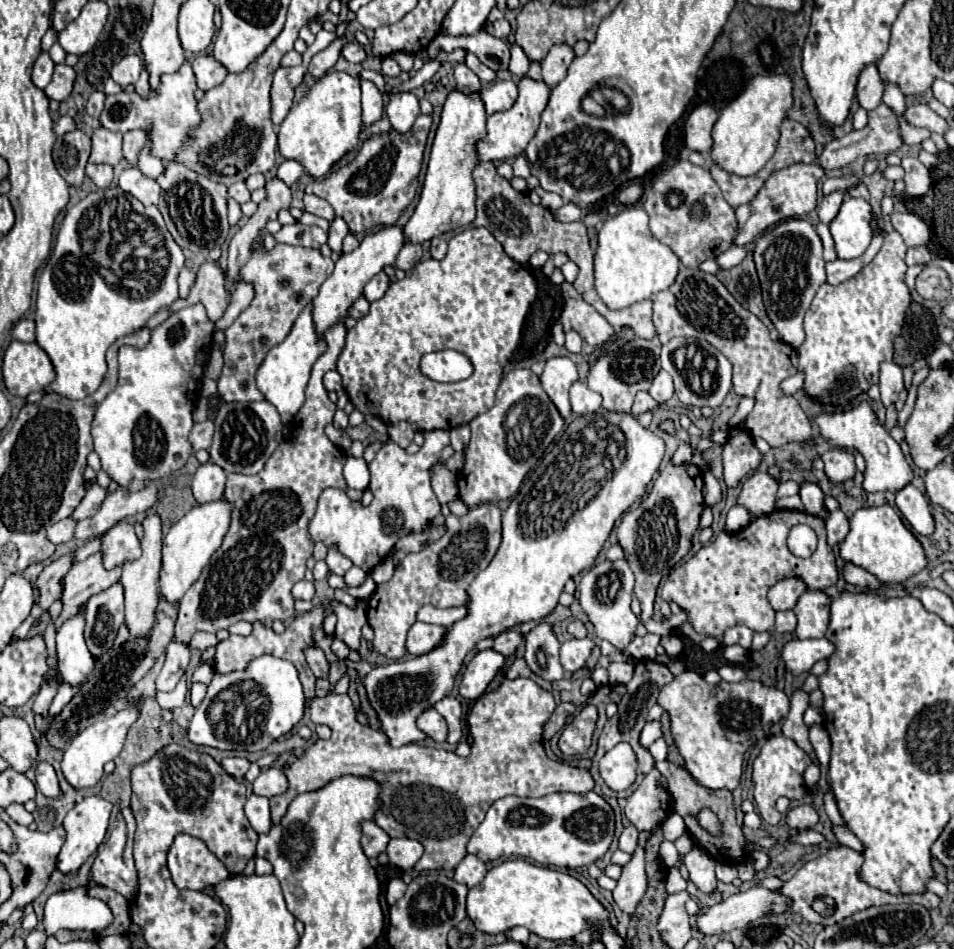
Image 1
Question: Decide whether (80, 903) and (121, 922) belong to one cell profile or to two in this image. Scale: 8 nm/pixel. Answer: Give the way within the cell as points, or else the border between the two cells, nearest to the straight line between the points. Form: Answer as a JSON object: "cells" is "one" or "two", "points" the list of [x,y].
{"cells":"two","points":[[88,887],[87,895],[91,895],[92,898],[99,898],[102,902],[105,902],[113,914],[112,924],[103,930],[97,931],[95,935]]}

